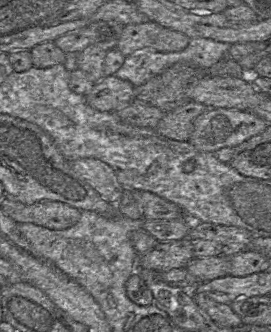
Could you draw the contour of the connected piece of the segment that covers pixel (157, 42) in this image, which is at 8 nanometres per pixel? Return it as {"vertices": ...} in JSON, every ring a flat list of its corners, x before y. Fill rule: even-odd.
{"vertices":[[147,21,125,25,116,49,125,57,143,48,152,48,158,52,177,52,187,48,190,39,183,33]]}

